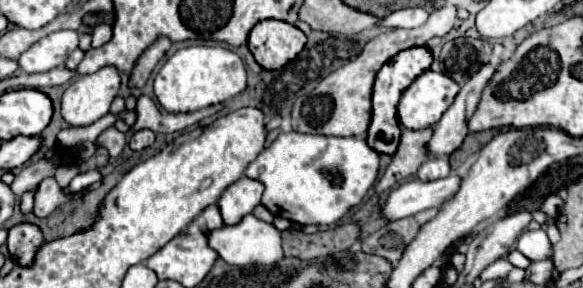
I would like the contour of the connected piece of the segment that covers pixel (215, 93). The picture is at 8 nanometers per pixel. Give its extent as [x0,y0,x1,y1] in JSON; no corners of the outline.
[154,47,246,113]

